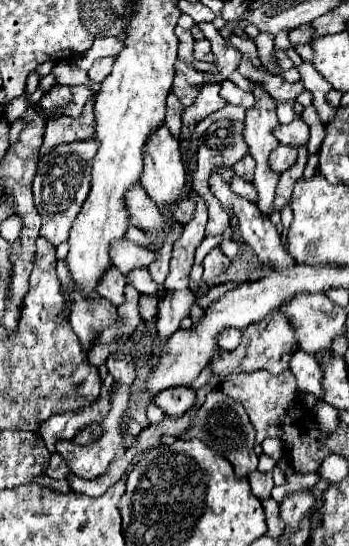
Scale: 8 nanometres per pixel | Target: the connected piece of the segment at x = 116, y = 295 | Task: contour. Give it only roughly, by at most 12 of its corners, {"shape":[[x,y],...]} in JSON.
{"shape":[[113,266],[99,282],[99,296],[119,306],[125,276]]}

